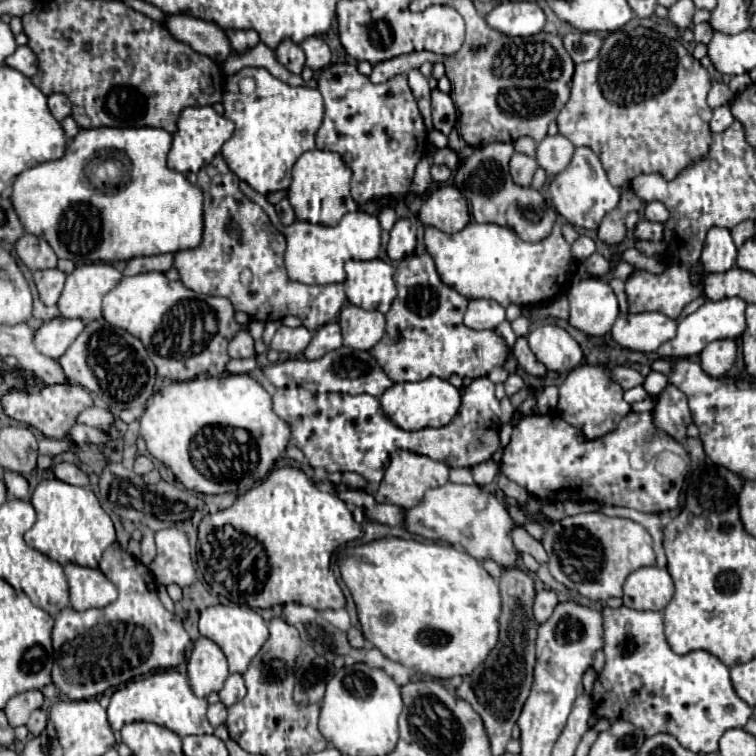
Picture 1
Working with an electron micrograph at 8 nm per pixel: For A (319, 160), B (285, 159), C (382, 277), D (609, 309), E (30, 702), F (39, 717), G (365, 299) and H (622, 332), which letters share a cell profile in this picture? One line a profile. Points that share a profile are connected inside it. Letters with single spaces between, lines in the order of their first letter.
A
B
C G
D
E
F
H

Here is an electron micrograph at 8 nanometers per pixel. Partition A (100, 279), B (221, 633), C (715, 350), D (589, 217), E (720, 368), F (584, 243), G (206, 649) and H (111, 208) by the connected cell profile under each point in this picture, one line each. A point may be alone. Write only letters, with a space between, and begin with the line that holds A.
A
B
C E
D
F
G
H

